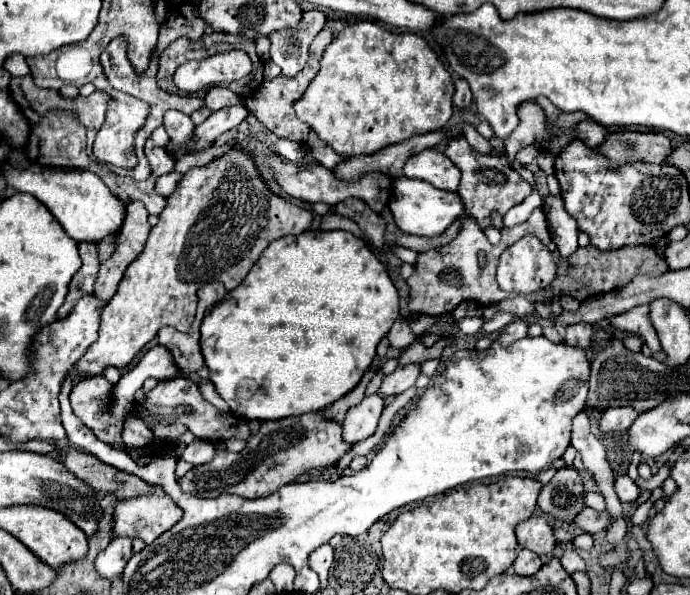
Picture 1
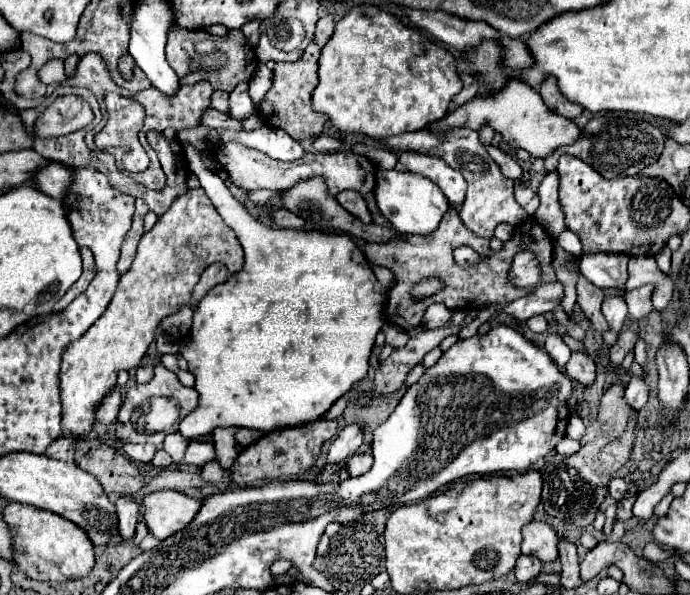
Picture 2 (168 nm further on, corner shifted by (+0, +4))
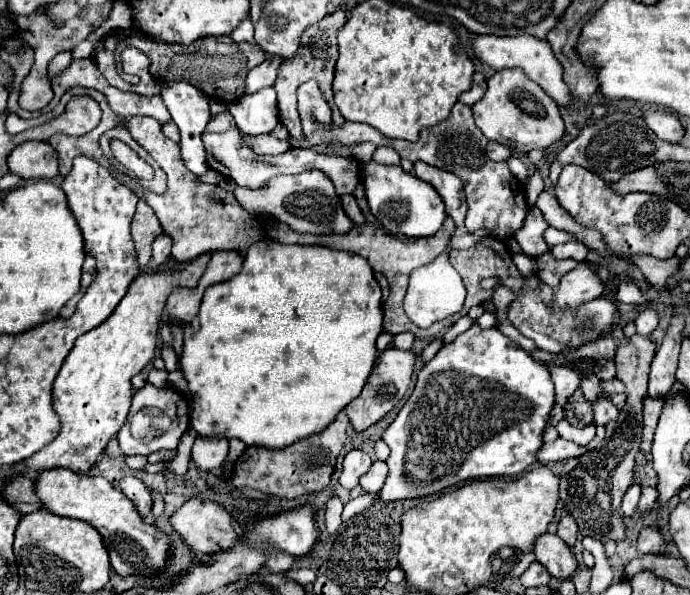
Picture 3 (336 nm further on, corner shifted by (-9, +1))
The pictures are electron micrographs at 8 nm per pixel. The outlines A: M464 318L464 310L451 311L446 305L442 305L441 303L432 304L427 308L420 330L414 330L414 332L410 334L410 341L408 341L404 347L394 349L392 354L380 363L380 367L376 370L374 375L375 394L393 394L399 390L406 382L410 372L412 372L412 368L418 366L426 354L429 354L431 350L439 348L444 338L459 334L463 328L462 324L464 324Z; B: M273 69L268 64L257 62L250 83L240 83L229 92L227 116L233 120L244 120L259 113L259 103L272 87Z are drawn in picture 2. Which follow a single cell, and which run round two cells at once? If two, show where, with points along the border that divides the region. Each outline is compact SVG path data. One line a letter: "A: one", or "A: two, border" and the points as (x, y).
A: two, border (451, 311), (450, 317), (444, 325), (434, 329), (421, 328)
B: two, border (249, 83), (250, 102), (256, 113)

